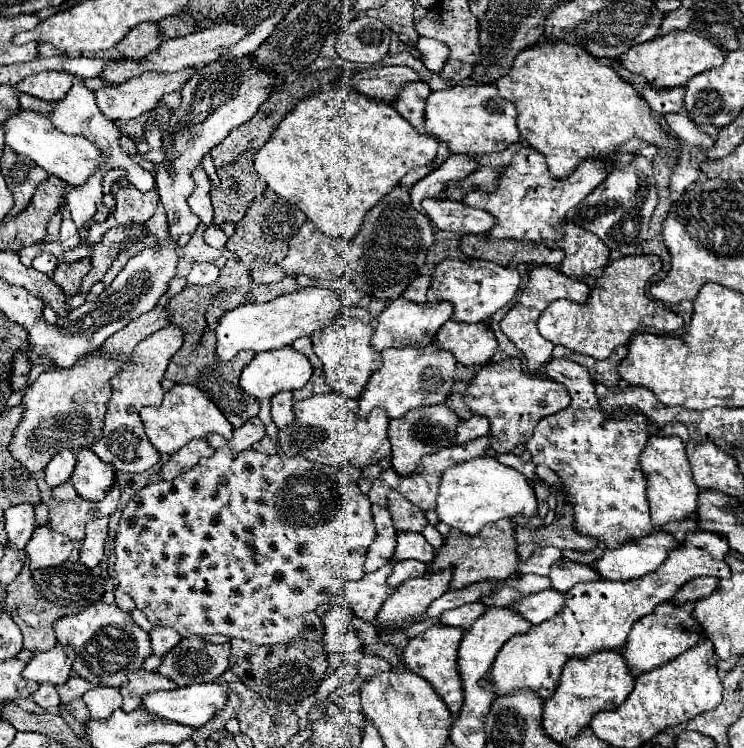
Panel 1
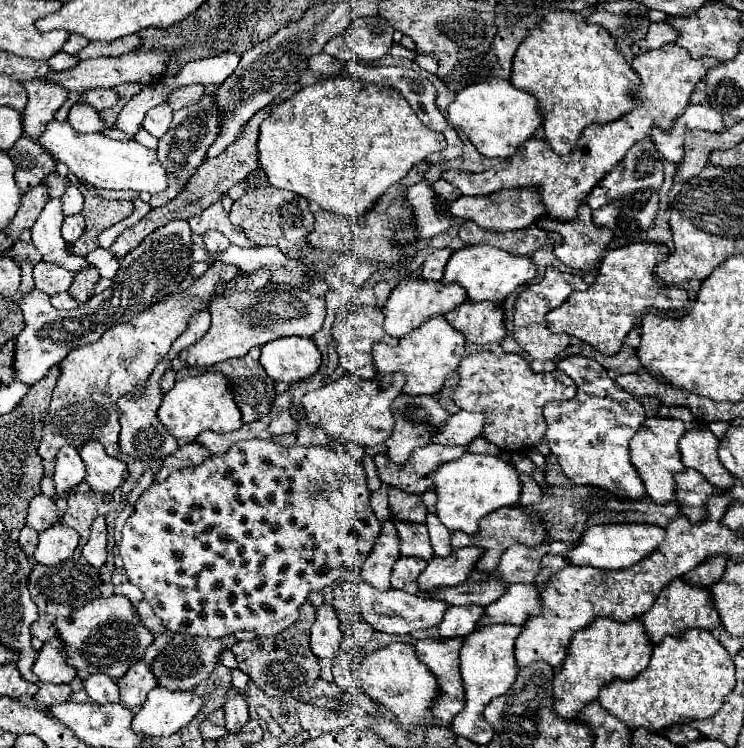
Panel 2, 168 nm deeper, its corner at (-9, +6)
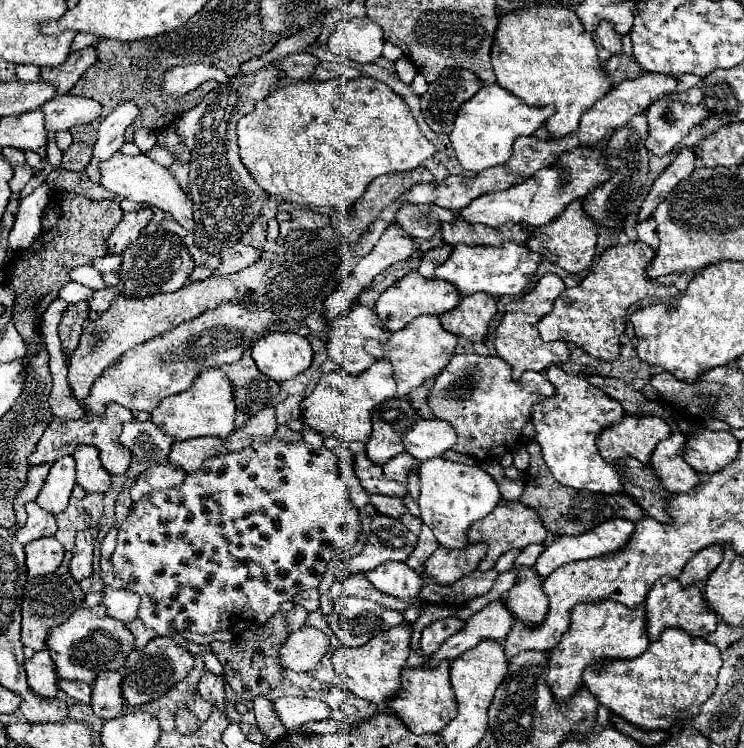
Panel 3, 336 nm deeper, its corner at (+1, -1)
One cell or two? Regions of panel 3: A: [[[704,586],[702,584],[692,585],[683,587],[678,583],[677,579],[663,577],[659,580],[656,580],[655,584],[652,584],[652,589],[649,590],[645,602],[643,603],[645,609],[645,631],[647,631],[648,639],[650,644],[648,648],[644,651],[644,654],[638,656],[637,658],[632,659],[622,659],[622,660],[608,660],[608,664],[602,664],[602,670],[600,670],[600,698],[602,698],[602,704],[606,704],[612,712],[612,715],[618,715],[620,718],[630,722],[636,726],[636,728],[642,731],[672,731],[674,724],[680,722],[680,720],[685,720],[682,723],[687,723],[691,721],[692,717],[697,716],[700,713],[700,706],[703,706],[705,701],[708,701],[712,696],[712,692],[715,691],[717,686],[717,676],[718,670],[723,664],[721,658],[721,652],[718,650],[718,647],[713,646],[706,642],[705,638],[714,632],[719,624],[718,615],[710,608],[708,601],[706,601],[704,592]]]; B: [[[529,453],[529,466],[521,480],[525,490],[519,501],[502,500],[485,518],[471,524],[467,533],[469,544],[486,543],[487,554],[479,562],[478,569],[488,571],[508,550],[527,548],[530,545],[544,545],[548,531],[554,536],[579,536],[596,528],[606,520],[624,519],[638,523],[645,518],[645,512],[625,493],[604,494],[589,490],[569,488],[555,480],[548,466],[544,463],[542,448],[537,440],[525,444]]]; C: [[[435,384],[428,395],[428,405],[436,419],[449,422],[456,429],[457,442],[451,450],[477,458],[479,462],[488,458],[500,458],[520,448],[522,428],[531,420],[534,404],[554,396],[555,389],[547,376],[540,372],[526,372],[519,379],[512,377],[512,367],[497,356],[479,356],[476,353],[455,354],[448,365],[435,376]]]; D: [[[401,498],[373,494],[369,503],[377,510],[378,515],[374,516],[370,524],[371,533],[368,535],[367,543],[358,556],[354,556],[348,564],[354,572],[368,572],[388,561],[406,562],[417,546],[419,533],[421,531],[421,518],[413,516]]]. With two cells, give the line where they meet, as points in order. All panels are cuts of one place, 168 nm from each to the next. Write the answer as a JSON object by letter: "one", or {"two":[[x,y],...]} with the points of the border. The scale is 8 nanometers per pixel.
{"A":{"two":[[704,639],[691,635],[683,629],[666,627],[659,637],[650,643]]},"B":{"two":[[519,501],[527,505],[538,516],[547,531]]},"C":"one","D":{"two":[[379,513],[394,517],[417,534]]}}

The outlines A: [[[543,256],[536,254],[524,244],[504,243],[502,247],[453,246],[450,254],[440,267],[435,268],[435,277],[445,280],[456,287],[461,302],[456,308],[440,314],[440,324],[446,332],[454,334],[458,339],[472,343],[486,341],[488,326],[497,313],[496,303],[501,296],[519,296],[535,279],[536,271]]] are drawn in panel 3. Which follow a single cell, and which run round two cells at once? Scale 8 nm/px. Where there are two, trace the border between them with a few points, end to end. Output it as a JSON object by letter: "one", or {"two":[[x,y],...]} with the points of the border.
{"A":{"two":[[461,299],[477,291],[482,291],[496,299]]}}

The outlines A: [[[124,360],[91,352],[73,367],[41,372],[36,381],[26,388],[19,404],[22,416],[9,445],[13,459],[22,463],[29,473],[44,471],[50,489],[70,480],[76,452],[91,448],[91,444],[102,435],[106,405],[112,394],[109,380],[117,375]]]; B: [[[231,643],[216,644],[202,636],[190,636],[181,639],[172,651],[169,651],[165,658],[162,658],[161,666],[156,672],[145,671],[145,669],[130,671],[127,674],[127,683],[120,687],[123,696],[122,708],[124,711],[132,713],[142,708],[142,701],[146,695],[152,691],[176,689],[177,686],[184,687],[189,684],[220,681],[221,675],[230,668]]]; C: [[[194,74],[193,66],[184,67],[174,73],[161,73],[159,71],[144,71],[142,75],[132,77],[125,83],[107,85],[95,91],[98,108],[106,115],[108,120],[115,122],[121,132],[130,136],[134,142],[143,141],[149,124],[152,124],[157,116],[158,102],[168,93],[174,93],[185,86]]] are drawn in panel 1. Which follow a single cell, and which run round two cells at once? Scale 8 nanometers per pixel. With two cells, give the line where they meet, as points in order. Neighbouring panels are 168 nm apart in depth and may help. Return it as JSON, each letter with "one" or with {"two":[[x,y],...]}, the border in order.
{"A":{"two":[[75,452],[69,448],[63,448],[48,461],[44,470]]},"B":{"two":[[156,672],[167,676],[178,685]]},"C":{"two":[[155,111],[149,109],[132,118],[116,119],[114,121]]}}

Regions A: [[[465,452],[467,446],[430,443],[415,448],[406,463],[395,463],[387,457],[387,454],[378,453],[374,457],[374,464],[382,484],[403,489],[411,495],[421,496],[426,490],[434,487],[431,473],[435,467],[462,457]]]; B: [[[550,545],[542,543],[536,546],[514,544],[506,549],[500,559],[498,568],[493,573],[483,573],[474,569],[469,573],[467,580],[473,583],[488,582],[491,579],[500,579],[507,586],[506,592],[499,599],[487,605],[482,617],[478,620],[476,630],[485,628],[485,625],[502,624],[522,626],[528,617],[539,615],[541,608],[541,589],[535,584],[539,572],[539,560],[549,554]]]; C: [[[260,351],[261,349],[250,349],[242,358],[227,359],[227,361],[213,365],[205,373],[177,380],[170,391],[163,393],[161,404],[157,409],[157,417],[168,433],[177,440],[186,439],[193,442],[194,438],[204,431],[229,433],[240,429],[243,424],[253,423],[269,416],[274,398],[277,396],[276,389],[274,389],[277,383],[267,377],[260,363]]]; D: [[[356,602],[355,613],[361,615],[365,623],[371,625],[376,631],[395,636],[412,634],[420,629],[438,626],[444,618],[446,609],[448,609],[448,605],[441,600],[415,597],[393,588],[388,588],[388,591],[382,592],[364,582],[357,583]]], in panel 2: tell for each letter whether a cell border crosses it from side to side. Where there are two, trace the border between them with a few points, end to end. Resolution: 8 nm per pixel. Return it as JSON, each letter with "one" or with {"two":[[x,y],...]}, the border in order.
{"A":"one","B":{"two":[[534,584],[530,582],[506,585]]},"C":{"two":[[210,369],[218,371],[228,382],[243,423]]},"D":"one"}

